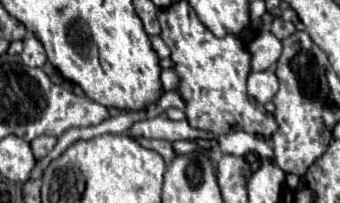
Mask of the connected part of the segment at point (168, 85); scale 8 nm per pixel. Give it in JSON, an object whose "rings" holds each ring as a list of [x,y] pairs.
{"rings":[[[163,70],[161,82],[163,82],[165,90],[177,90],[179,88],[179,76],[175,70]]]}

